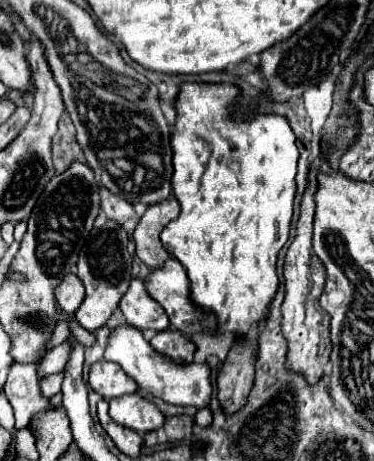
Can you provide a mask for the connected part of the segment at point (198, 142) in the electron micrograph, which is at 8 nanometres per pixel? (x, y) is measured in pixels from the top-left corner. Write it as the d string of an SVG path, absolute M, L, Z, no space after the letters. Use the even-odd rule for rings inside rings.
M182 83L180 85L180 93L176 97L174 109L176 109L176 123L174 123L174 131L172 131L172 151L174 151L174 177L172 177L172 191L174 197L180 203L182 213L170 221L160 239L164 243L164 247L170 251L172 255L186 267L188 277L190 277L190 285L192 285L192 299L196 305L204 307L204 309L212 309L218 317L218 333L238 333L238 335L246 335L252 321L260 321L266 317L266 307L272 301L276 289L278 289L278 277L276 277L276 259L278 259L278 251L284 247L284 243L288 241L288 231L290 231L290 219L292 219L292 205L294 205L294 193L296 193L296 163L298 163L298 149L296 149L296 137L294 131L288 123L286 117L276 115L276 113L256 113L250 119L234 119L232 113L228 111L228 107L240 97L240 89L236 85L230 83Z

